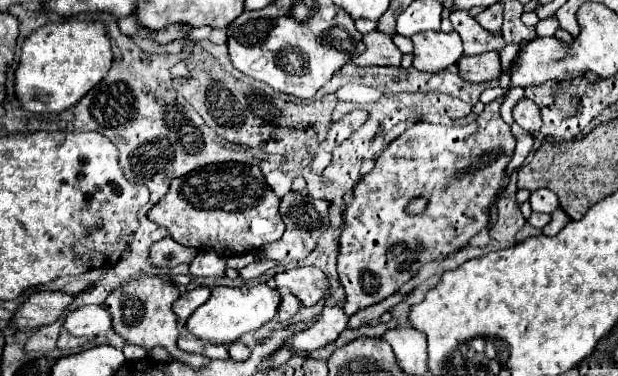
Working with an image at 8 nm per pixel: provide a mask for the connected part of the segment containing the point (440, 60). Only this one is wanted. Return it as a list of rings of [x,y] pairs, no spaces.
[[[419,32],[413,40],[413,68],[421,72],[439,72],[459,62],[463,42],[457,32]]]

